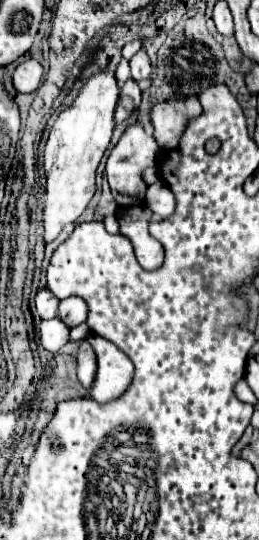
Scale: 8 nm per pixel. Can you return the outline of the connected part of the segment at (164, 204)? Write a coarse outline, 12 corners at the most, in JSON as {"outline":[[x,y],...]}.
{"outline":[[158,180],[148,188],[148,208],[162,218],[174,212],[172,190]]}

